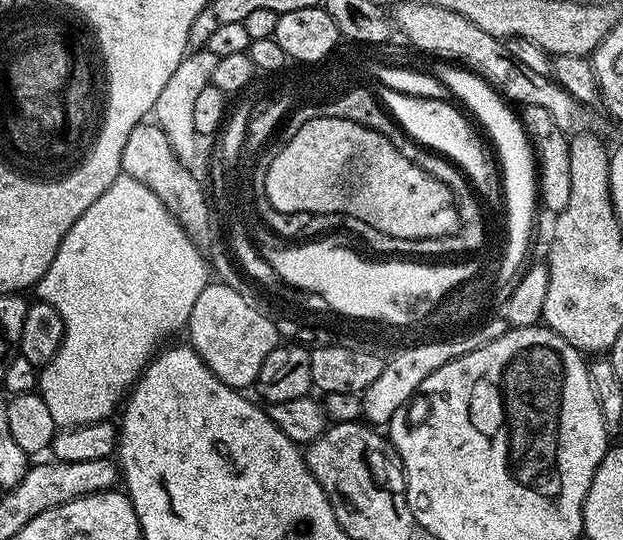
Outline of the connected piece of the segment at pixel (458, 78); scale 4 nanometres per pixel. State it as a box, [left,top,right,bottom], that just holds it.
[431,62,538,204]

